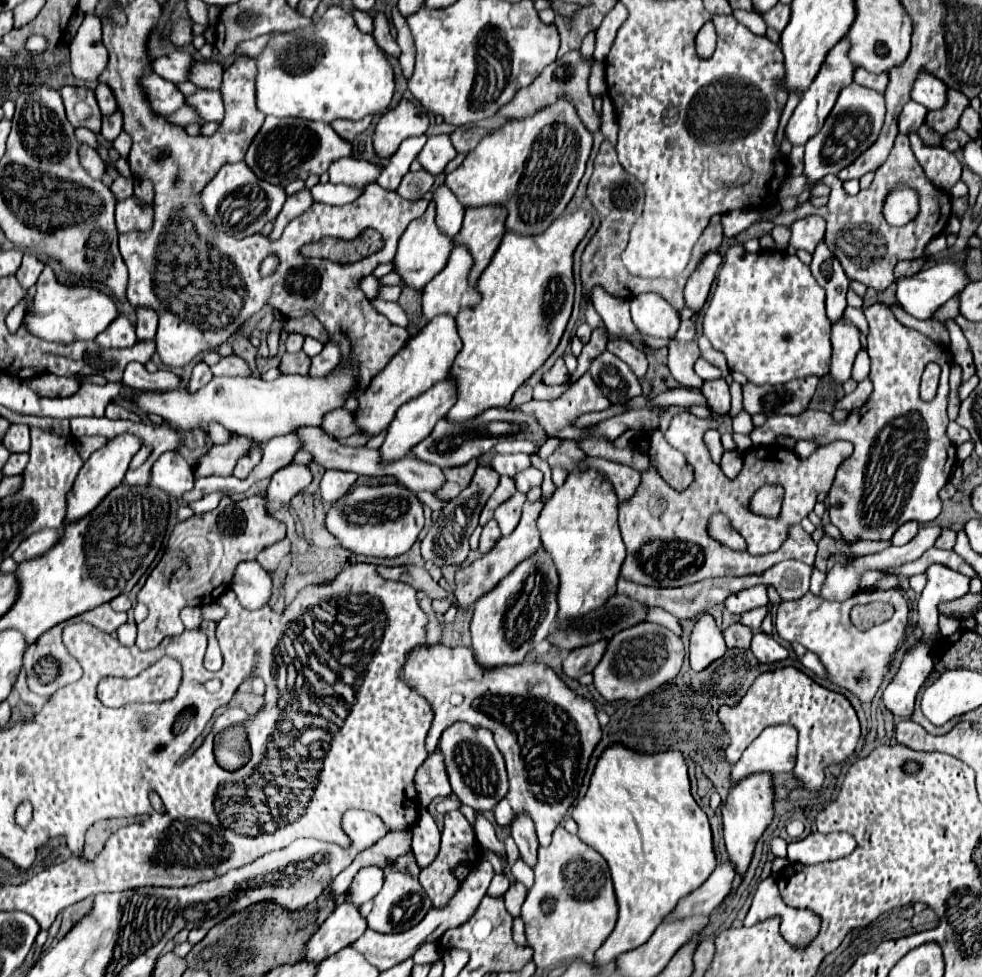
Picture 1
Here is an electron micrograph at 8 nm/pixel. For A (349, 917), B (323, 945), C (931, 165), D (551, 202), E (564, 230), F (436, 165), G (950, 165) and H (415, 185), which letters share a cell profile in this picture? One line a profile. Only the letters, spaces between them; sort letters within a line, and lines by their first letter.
A B
C G
D
E
F
H

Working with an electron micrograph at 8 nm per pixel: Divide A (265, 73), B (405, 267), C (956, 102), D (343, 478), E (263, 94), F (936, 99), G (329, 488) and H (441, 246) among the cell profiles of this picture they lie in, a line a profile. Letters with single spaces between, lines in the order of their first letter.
A E
B H
C
D G
F

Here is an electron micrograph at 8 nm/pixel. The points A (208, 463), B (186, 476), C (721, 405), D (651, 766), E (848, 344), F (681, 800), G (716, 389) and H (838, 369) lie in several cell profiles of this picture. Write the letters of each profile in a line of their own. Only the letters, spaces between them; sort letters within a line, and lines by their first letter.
A
B
C G
D F
E H

